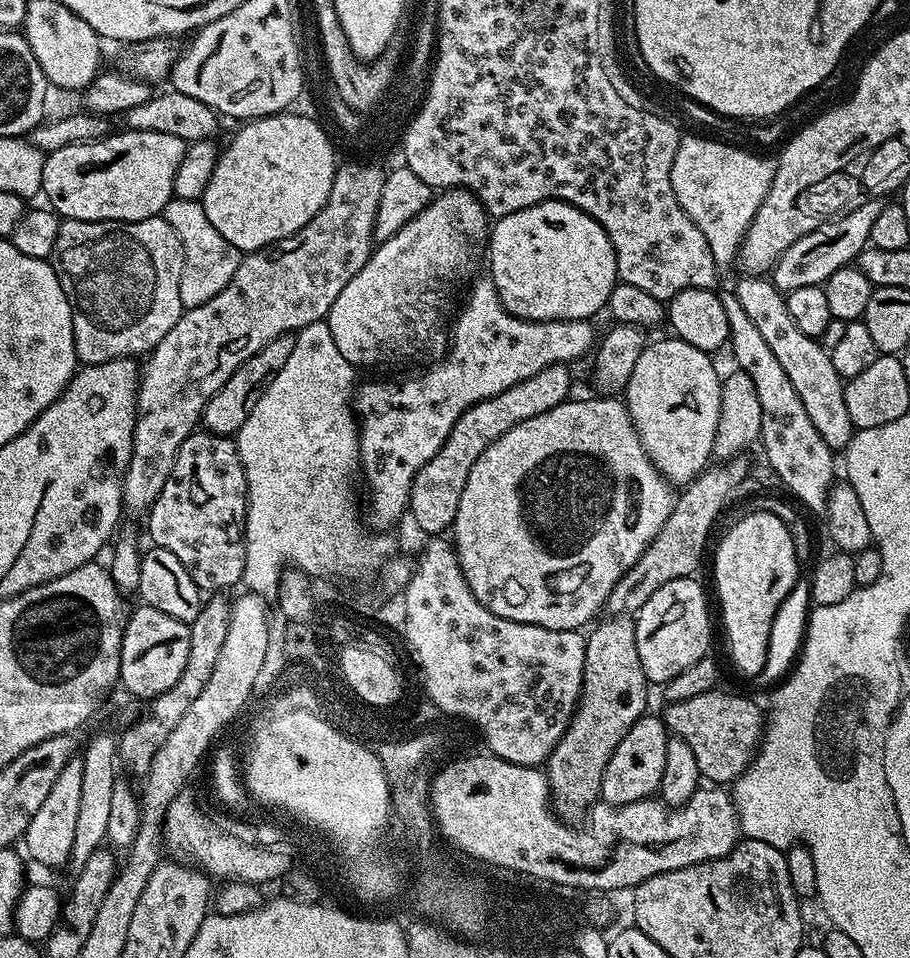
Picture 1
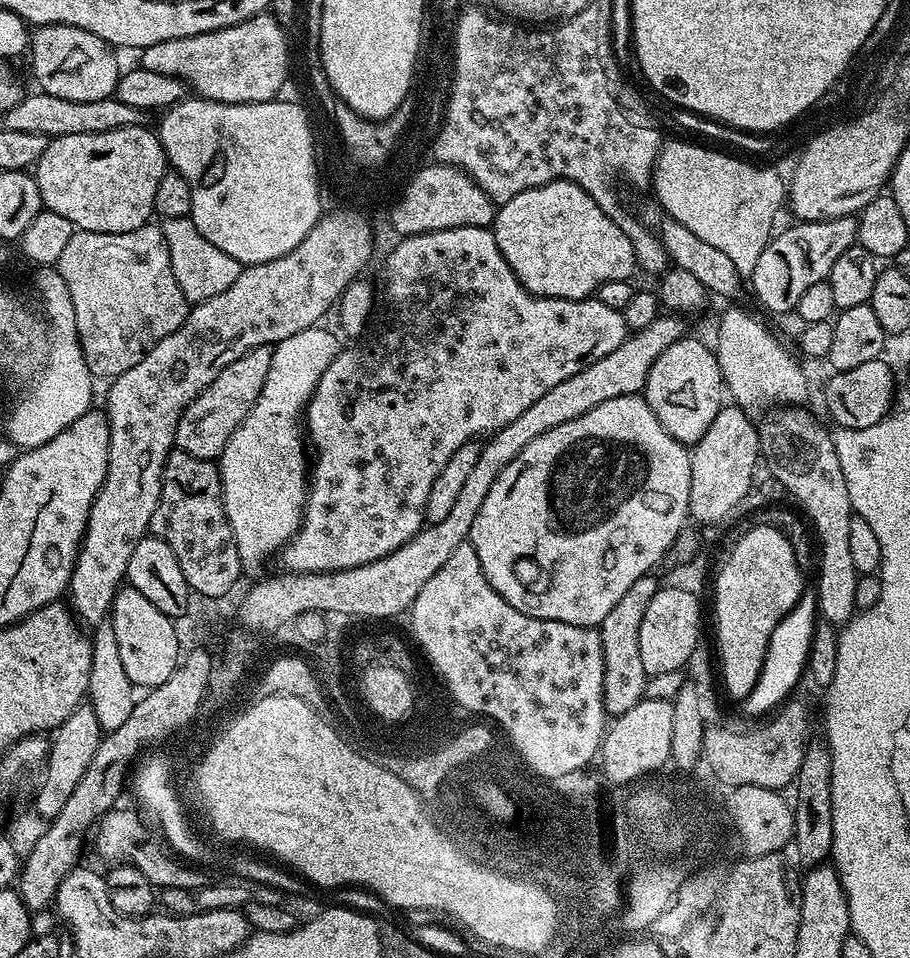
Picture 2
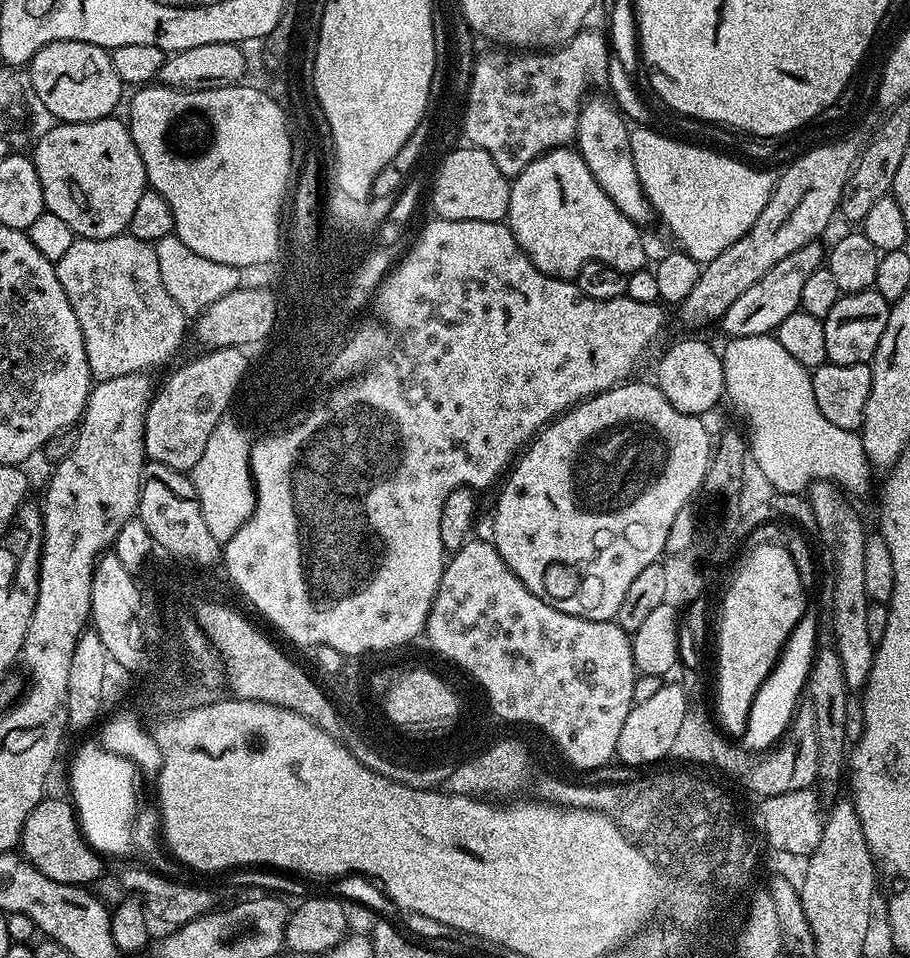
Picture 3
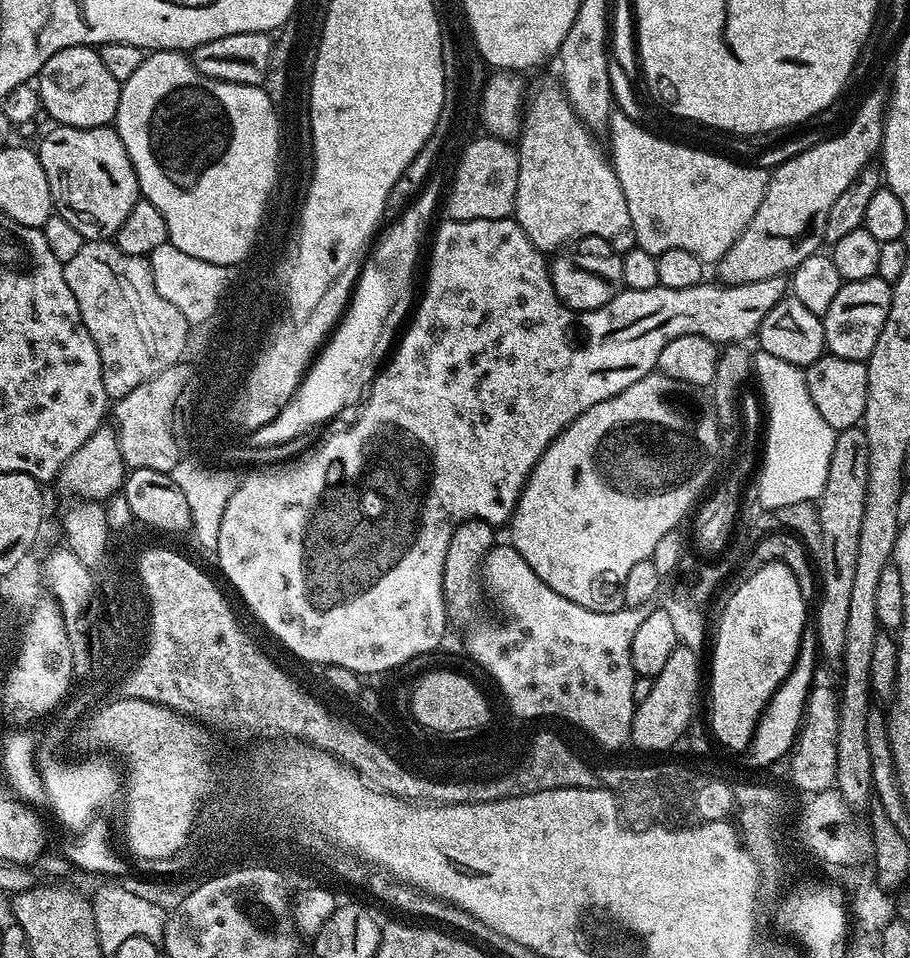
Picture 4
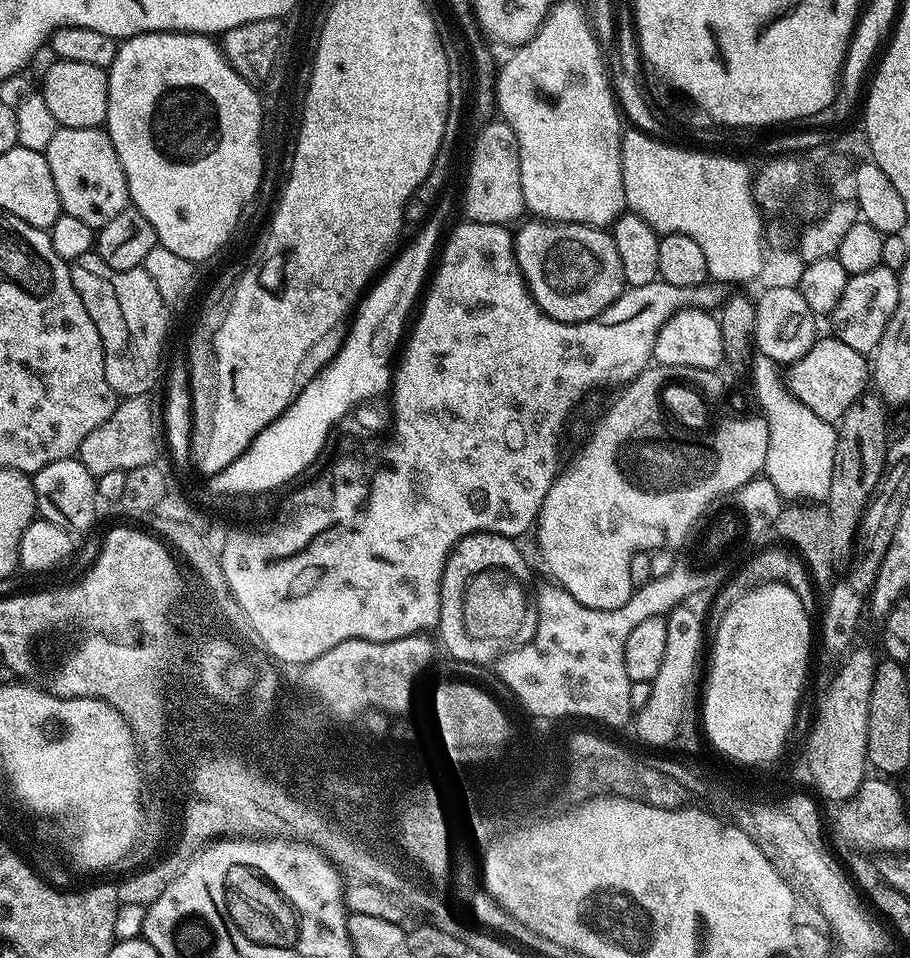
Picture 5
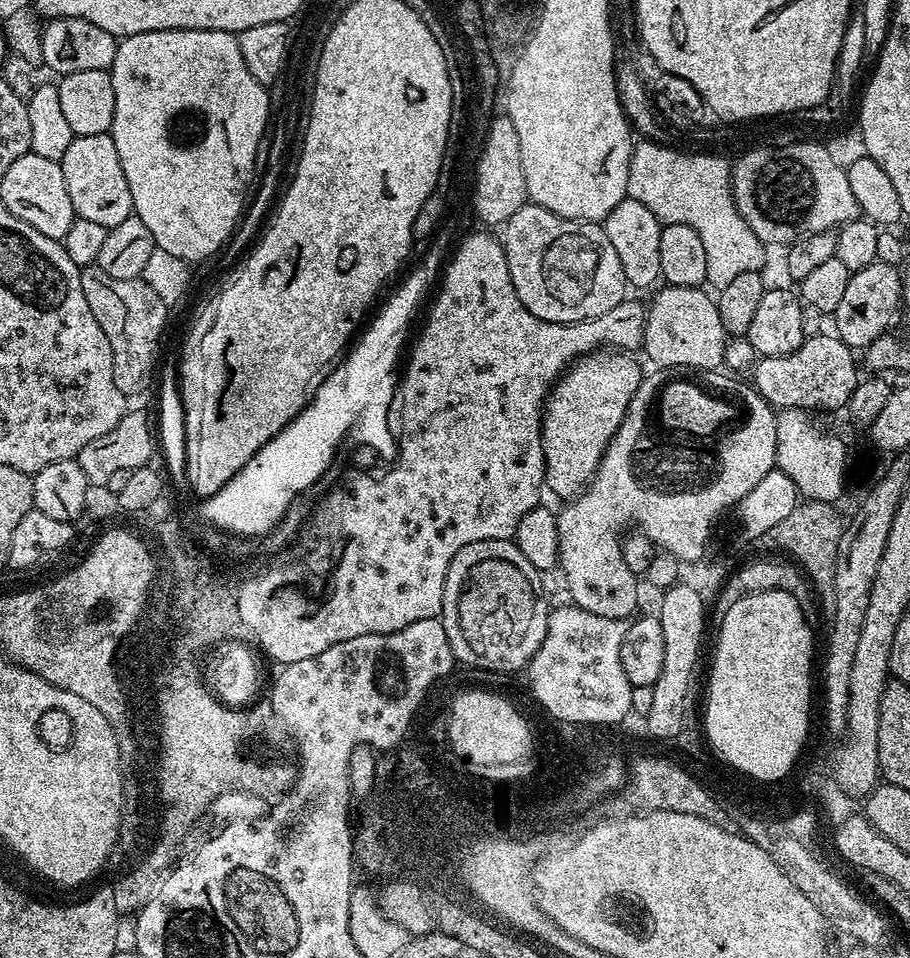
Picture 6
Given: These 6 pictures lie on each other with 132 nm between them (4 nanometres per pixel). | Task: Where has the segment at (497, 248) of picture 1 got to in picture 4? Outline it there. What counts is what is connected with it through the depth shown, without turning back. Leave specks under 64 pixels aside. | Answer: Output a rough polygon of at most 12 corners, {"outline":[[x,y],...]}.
{"outline":[[559,87],[527,101],[514,219],[545,254],[636,247],[605,149]]}

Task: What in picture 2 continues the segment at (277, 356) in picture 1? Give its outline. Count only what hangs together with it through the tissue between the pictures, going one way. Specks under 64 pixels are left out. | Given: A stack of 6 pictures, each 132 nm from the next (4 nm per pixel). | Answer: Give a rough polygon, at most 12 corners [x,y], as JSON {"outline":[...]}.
{"outline":[[273,345],[230,362],[182,414],[175,447],[215,461],[250,414]]}

